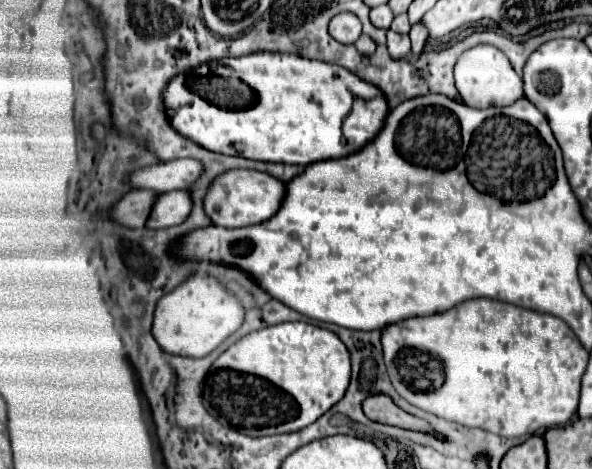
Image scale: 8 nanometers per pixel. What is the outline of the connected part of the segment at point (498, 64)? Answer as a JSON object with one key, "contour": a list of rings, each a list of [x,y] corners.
{"contour":[[[482,44],[466,50],[454,66],[456,88],[462,96],[462,102],[472,108],[490,108],[490,106],[510,106],[512,102],[524,98],[522,78],[514,72],[508,58],[494,46]]]}

